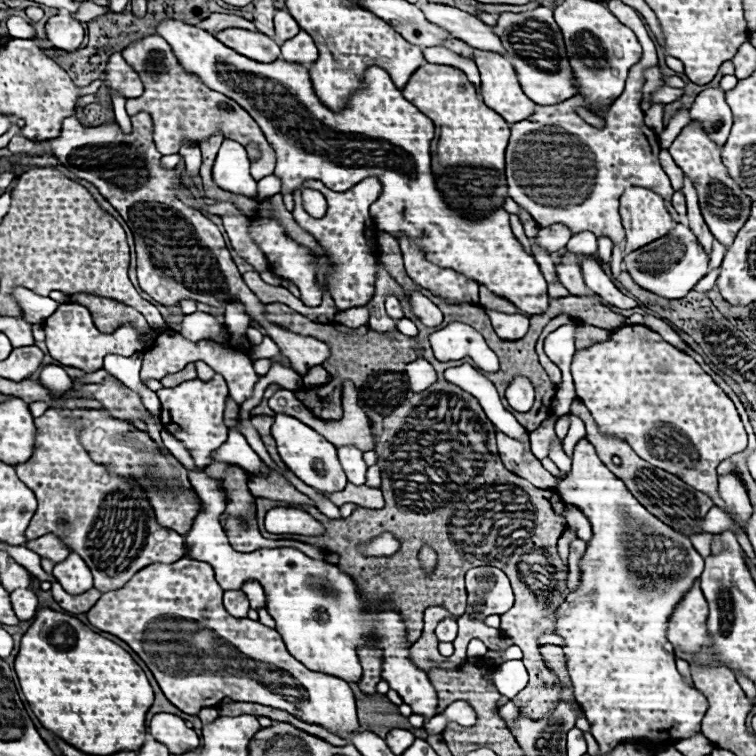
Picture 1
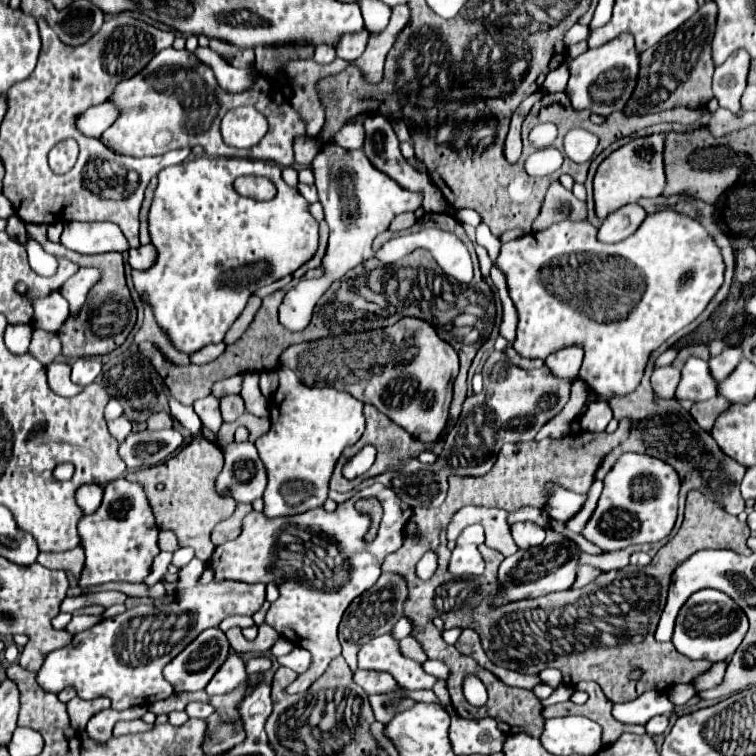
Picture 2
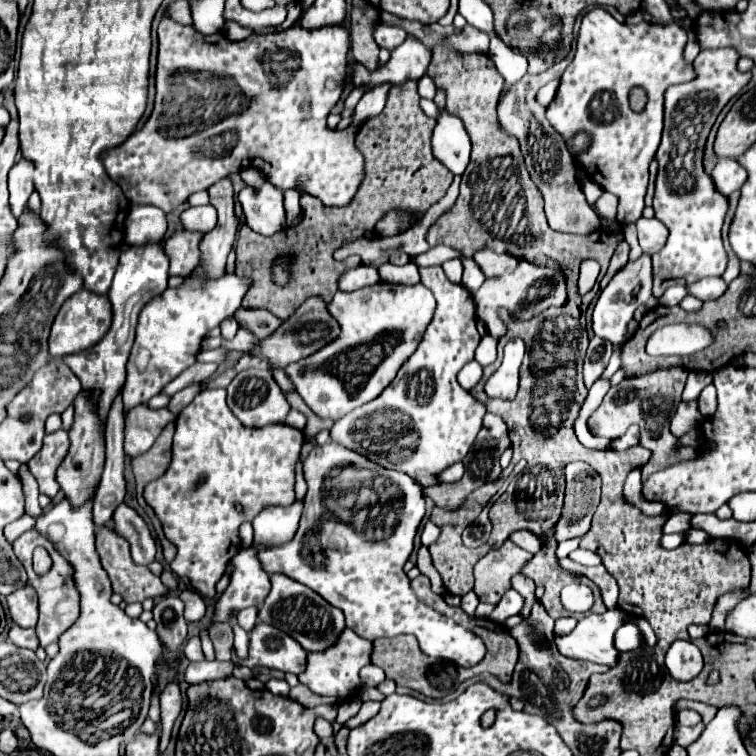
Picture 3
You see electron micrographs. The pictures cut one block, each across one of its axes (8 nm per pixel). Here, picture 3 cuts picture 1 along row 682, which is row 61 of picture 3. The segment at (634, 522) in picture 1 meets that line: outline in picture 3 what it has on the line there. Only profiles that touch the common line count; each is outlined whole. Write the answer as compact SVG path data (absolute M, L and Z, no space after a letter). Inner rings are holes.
M594 8L582 18L576 56L572 64L562 74L562 84L554 102L546 110L548 122L568 140L576 132L590 132L592 146L588 152L578 158L578 164L586 172L590 180L600 184L606 192L618 196L618 214L616 220L620 224L636 222L644 210L644 196L648 186L648 166L658 150L662 126L664 126L664 92L672 84L690 82L696 78L694 66L684 60L686 32L678 24L620 24L614 16L610 16L604 8ZM634 86L642 86L648 92L648 104L642 112L634 112L628 106L628 92Z

